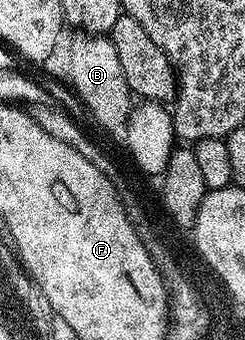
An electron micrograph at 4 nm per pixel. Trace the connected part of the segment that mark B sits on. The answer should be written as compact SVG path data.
M84 34L72 44L72 53L68 56L68 76L72 79L71 91L81 105L88 107L90 115L96 119L100 128L116 136L128 127L128 115L134 107L134 97L126 86L122 75L122 65L118 63L118 54L114 51L114 42L104 34Z

